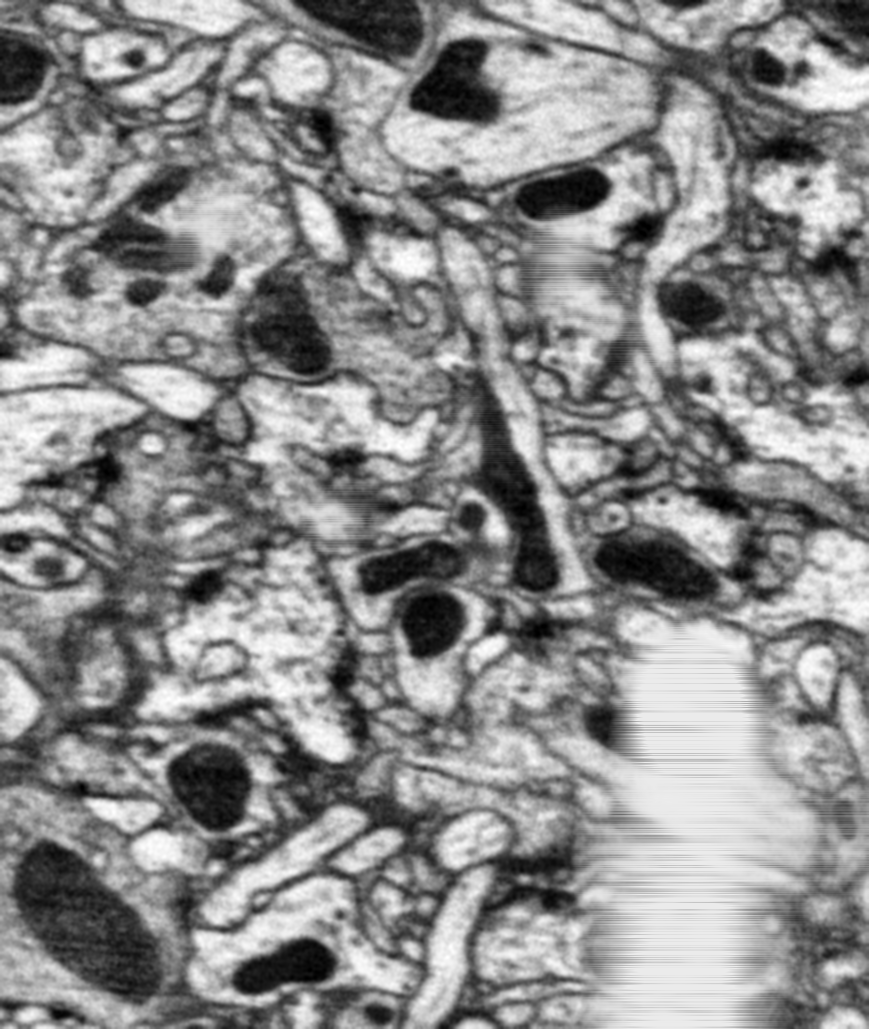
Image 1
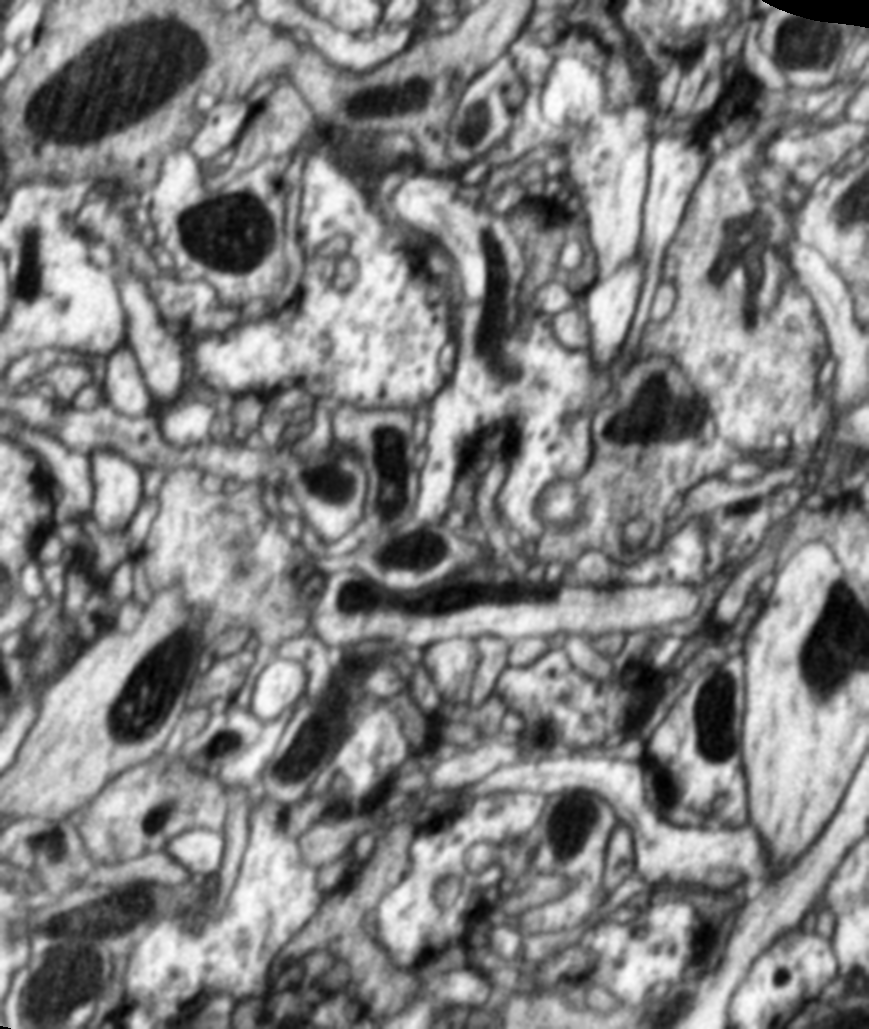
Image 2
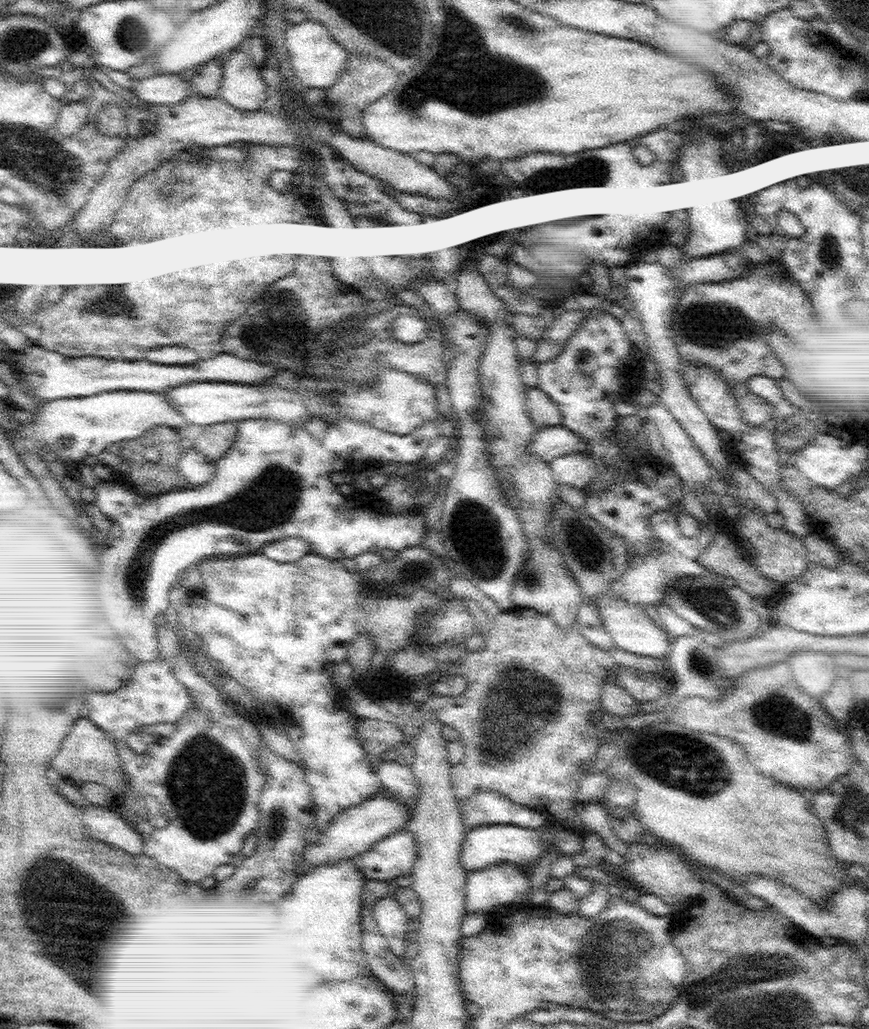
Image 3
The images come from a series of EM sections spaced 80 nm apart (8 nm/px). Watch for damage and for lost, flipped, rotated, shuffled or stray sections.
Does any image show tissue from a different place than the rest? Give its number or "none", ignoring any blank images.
none

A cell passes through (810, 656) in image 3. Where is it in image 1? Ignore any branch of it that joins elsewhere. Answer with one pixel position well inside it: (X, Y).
(818, 670)

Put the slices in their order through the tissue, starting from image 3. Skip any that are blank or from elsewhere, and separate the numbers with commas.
3, 2, 1

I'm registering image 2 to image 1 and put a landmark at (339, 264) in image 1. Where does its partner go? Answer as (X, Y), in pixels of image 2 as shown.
(701, 481)

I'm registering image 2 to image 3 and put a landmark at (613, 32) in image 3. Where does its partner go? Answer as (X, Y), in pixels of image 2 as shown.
(852, 798)

